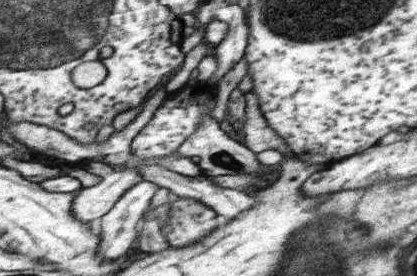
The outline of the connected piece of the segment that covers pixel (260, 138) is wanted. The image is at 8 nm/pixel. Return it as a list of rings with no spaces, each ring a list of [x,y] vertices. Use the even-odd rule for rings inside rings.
[[[250,90],[245,93],[245,99],[247,99],[247,113],[244,127],[241,129],[243,143],[255,153],[261,153],[265,149],[275,149],[281,155],[295,157],[295,153],[289,151],[287,143],[281,137],[277,137],[273,129],[269,129],[269,123],[261,111],[259,95]]]

